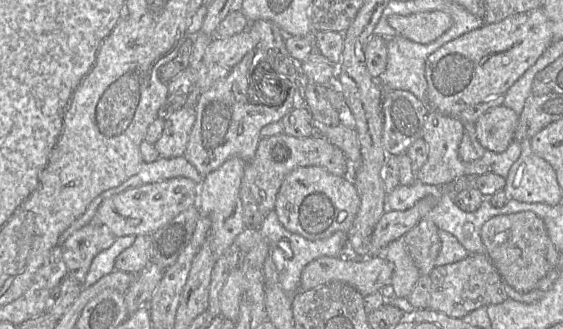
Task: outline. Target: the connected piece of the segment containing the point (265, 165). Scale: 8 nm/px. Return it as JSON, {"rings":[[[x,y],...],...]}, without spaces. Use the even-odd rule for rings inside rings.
{"rings":[[[316,132],[307,138],[285,133],[261,137],[254,158],[247,162],[240,186],[245,228],[260,229],[266,216],[275,210],[276,197],[286,175],[295,168],[306,166],[318,166],[333,175],[349,177],[350,163],[343,151]]]}

